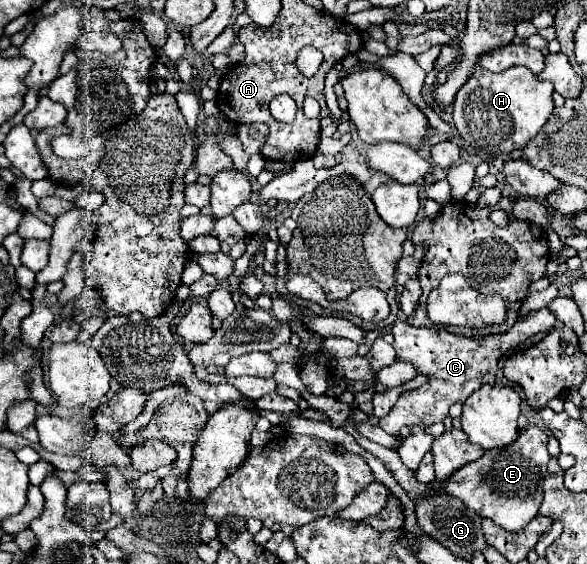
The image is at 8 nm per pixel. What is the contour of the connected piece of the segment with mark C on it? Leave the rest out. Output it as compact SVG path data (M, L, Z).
M543 307L537 311L529 311L523 319L517 319L517 323L503 335L473 341L467 337L453 335L445 329L413 327L407 321L395 321L391 333L395 337L393 347L397 351L397 359L403 363L411 363L417 369L417 375L425 375L427 381L413 391L401 393L399 401L393 405L389 415L381 419L381 427L387 433L397 435L399 429L405 425L433 425L437 421L445 421L453 403L463 403L469 397L469 393L479 389L483 383L495 383L497 363L509 349L515 349L527 343L531 337L553 329L553 325L553 313L549 313L549 309Z

